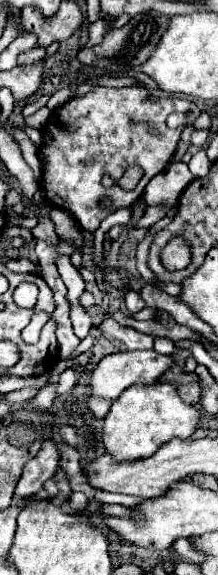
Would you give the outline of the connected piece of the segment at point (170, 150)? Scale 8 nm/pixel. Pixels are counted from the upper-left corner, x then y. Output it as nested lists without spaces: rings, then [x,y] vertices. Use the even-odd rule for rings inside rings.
[[[134,84],[128,88],[102,88],[100,86],[100,88],[90,90],[82,98],[68,100],[64,106],[60,106],[50,116],[50,120],[44,128],[44,144],[40,146],[42,168],[44,168],[44,196],[48,198],[48,202],[54,208],[62,208],[62,210],[74,214],[78,224],[88,232],[94,232],[100,226],[100,222],[108,216],[106,212],[132,206],[136,200],[142,198],[144,188],[150,182],[150,178],[168,168],[168,164],[176,152],[182,130],[180,128],[170,130],[166,126],[166,118],[172,112],[180,112],[182,104],[184,102],[180,98],[154,98],[142,84]],[[130,122],[136,122],[136,128],[130,128]],[[134,164],[138,164],[144,170],[144,176],[140,178],[136,188],[124,190],[122,186],[112,186],[112,188],[102,186],[104,174],[110,174],[112,178],[120,180],[124,176],[126,168],[134,166]],[[104,196],[112,198],[112,206],[106,210],[98,208],[98,200]]]

